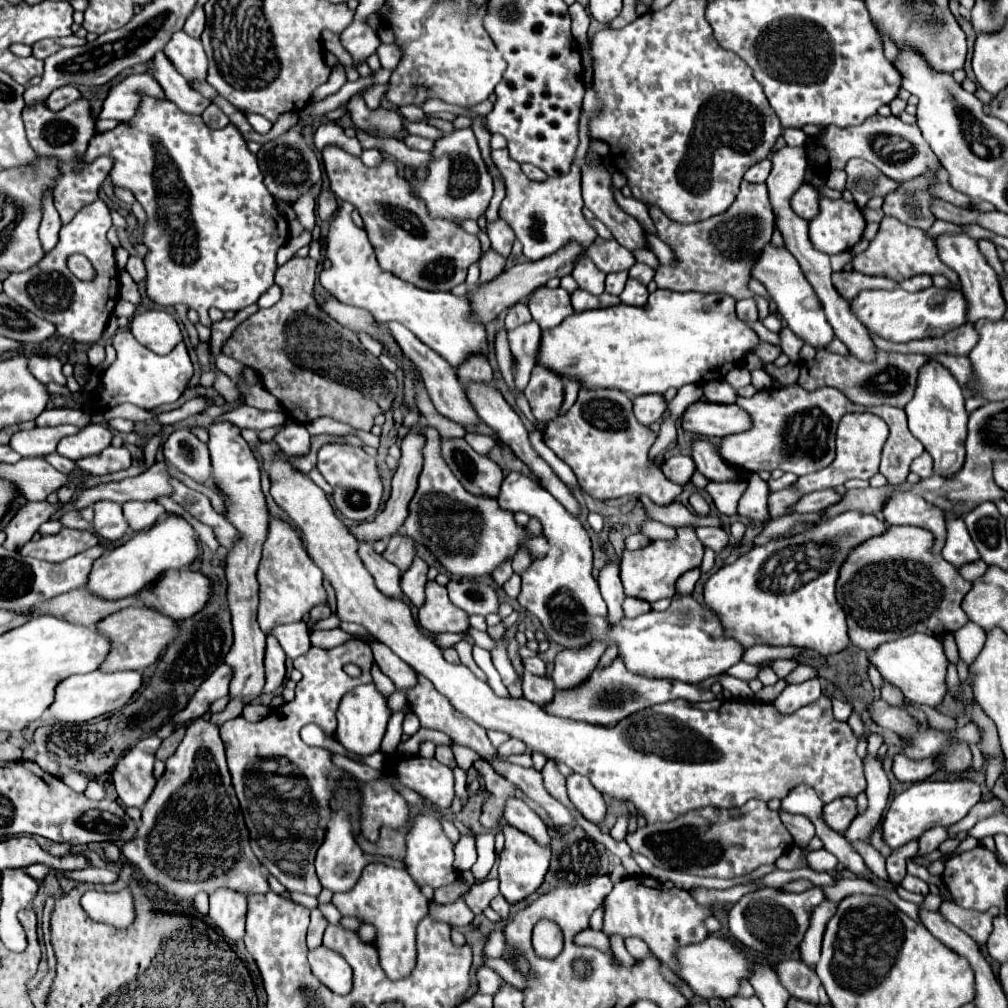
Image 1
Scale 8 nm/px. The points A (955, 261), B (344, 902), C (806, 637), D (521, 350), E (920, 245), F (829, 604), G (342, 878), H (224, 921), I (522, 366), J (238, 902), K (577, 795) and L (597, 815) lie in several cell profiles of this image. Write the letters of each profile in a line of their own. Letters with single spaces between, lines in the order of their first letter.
A
B
C F
D I
E
G
H J
K L

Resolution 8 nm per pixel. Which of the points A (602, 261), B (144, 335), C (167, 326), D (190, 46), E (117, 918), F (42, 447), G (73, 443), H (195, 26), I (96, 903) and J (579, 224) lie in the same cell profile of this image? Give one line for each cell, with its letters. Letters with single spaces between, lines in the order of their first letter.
A
B C
D
E I
F
G
H
J

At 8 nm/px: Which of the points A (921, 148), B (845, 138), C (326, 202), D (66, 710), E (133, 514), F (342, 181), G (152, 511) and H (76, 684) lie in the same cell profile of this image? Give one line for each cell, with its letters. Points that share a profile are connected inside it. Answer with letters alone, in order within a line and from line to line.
A B
C
D H
E G
F

